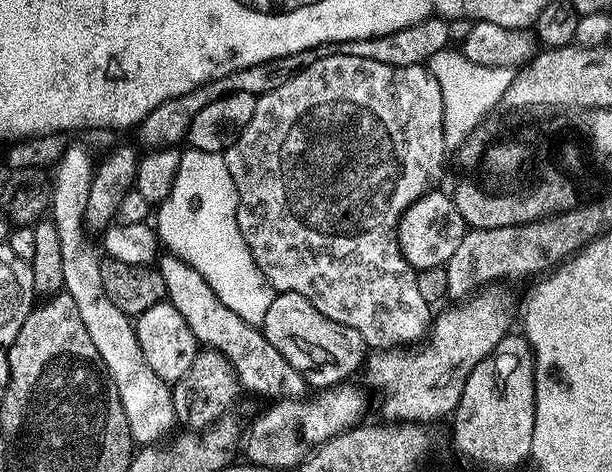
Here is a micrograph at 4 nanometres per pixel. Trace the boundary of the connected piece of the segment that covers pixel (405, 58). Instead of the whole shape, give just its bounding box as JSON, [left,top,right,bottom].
[139,18,451,150]

